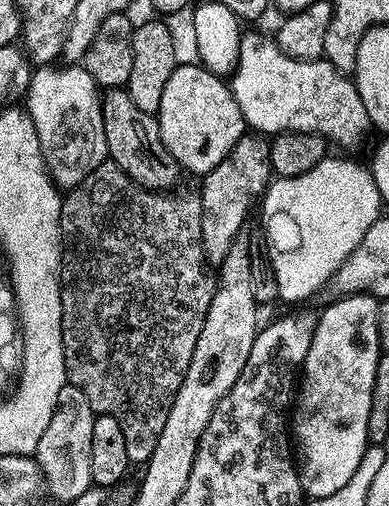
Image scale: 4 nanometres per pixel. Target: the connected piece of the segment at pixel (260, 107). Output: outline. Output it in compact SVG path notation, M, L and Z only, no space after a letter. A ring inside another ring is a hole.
M247 31L240 35L239 58L230 73L229 87L231 97L243 115L244 125L259 134L315 132L332 145L355 144L359 140L359 135L369 128L364 103L361 102L361 96L355 88L354 79L336 71L326 58L317 60L289 58L270 35L262 36L259 32Z

